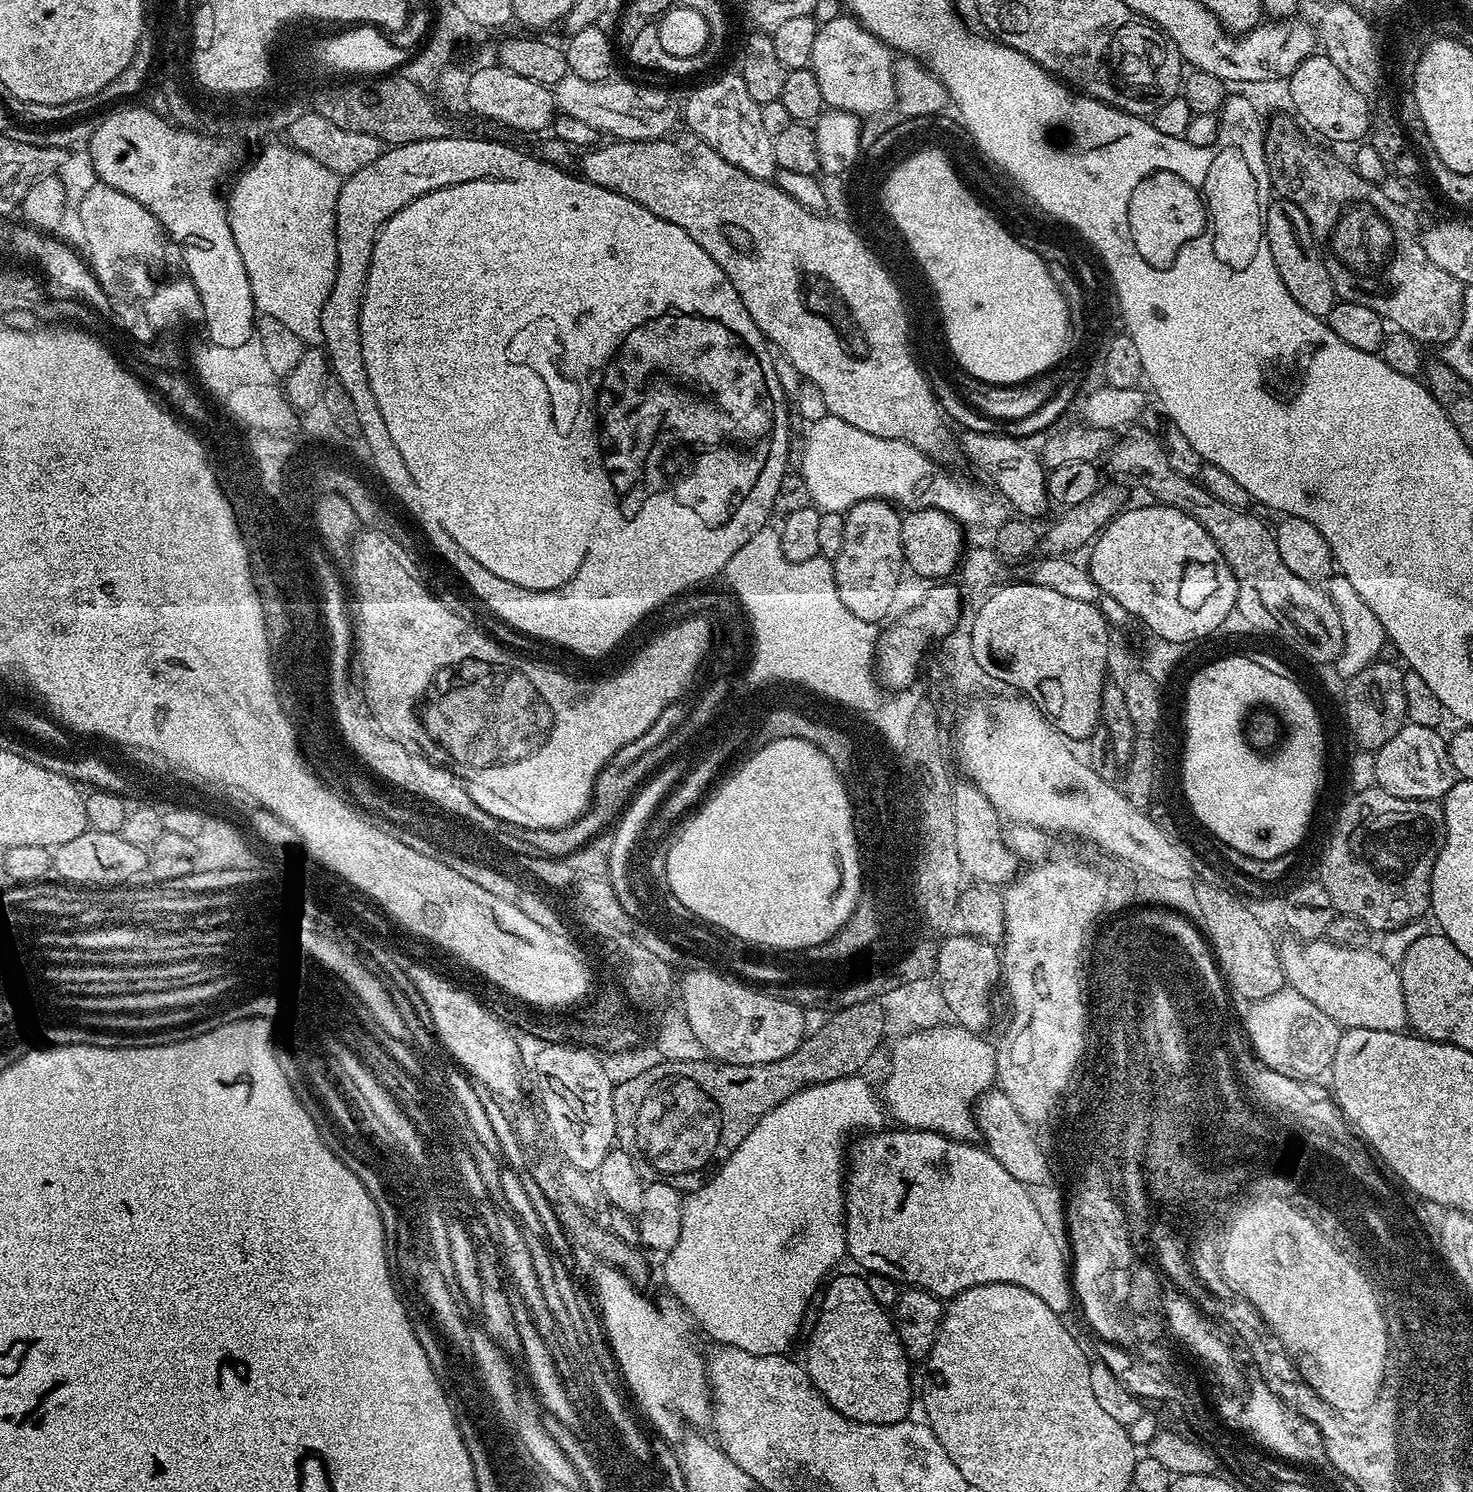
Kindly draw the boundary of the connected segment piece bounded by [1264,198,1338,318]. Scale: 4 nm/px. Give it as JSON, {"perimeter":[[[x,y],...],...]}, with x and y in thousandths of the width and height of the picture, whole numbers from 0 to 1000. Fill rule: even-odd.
{"perimeter":[[[868,133],[864,135],[859,139],[858,156],[861,158],[865,178],[868,178],[868,184],[870,184],[873,194],[876,194],[876,200],[878,200],[878,202],[881,202],[884,208],[889,208],[889,210],[897,213],[901,212],[902,208],[908,204],[908,199],[899,178],[899,170],[897,164],[893,162],[893,157],[889,149],[887,149],[887,143],[884,143],[884,141],[878,138],[878,135]]]}

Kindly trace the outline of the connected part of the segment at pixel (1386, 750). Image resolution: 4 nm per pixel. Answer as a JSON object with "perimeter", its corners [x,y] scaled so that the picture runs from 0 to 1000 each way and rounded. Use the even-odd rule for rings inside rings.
{"perimeter":[[[954,485],[952,489],[949,489],[949,492],[946,492],[946,495],[944,495],[944,497],[941,497],[941,500],[933,502],[933,506],[934,508],[934,526],[933,527],[941,529],[941,532],[946,532],[946,535],[955,535],[955,536],[974,536],[976,538],[980,537],[980,534],[982,534],[983,531],[988,526],[989,519],[988,513],[984,511],[984,505],[983,505],[983,500],[981,494],[974,488],[969,488],[968,487],[963,487],[962,485]]]}

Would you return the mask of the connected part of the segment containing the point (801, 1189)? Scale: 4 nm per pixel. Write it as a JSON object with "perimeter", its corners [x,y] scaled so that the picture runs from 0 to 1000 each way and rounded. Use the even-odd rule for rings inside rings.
{"perimeter":[[[583,720],[583,721],[580,721],[580,721],[575,721],[575,722],[574,722],[574,723],[569,723],[569,723],[568,723],[568,724],[567,724],[567,725],[566,725],[566,725],[561,725],[561,726],[560,726],[560,727],[551,727],[551,727],[550,727],[550,728],[549,728],[549,729],[549,729],[549,729],[545,729],[545,731],[544,731],[544,731],[543,731],[543,732],[542,732],[542,733],[542,733],[542,733],[539,733],[539,734],[538,734],[538,735],[537,735],[537,735],[536,735],[536,736],[534,736],[534,737],[533,737],[533,737],[532,737],[532,739],[531,739],[531,739],[530,739],[530,741],[529,741],[529,741],[528,741],[528,742],[527,742],[527,743],[524,743],[524,743],[523,743],[523,744],[522,744],[522,745],[521,745],[521,746],[521,746],[521,747],[520,747],[520,747],[519,747],[519,748],[518,748],[518,749],[517,749],[517,750],[516,750],[516,751],[515,751],[515,751],[515,751],[515,752],[514,752],[514,753],[513,753],[513,754],[513,754],[513,755],[511,755],[511,756],[511,756],[511,757],[510,757],[510,757],[509,757],[509,760],[506,760],[506,763],[506,763],[506,763],[505,763],[505,764],[504,764],[504,765],[504,765],[504,766],[503,766],[503,767],[502,767],[502,767],[502,767],[502,769],[501,769],[501,769],[500,769],[500,770],[499,770],[499,771],[498,771],[498,773],[496,773],[496,776],[495,776],[495,777],[494,777],[494,777],[494,777],[494,779],[492,779],[492,779],[492,779],[492,780],[490,780],[490,781],[489,781],[489,782],[488,782],[488,783],[487,783],[487,784],[486,784],[486,785],[485,785],[485,786],[485,786],[485,788],[484,788],[484,788],[483,788],[483,789],[483,789],[483,790],[481,790],[481,790],[480,790],[480,791],[479,791],[479,792],[478,792],[478,794],[477,794],[477,795],[477,795],[477,796],[475,796],[475,797],[475,797],[475,798],[473,798],[473,799],[468,799],[468,800],[466,800],[466,801],[465,801],[465,802],[464,802],[464,802],[464,802],[464,806],[464,806],[464,808],[464,808],[464,808],[463,808],[463,827],[460,827],[460,833],[460,833],[460,834],[458,834],[458,835],[457,835],[457,836],[456,836],[456,837],[456,837],[456,838],[454,838],[454,838],[453,838],[453,840],[452,840],[452,841],[451,841],[451,842],[451,842],[451,842],[450,842],[450,845],[451,845],[451,858],[451,858],[451,859],[452,859],[452,860],[453,860],[453,863],[454,863],[454,865],[455,865],[455,865],[456,865],[456,866],[454,866],[454,867],[456,867],[456,868],[456,868],[456,869],[457,869],[457,869],[458,869],[458,871],[460,871],[460,871],[461,871],[461,872],[462,872],[462,873],[462,873],[462,874],[464,874],[464,875],[464,875],[464,877],[465,877],[465,877],[466,877],[466,879],[467,879],[467,879],[468,879],[468,880],[469,880],[469,881],[470,881],[470,883],[470,883],[470,884],[471,884],[471,885],[472,885],[472,887],[473,887],[473,887],[473,887],[473,888],[474,888],[474,890],[475,890],[475,892],[475,892],[475,893],[476,893],[476,893],[477,893],[477,895],[478,895],[478,893],[479,893],[479,894],[479,894],[479,895],[481,895],[481,895],[481,895],[481,897],[482,897],[482,897],[483,897],[483,898],[486,898],[486,899],[483,899],[483,899],[485,899],[485,900],[486,900],[486,901],[487,901],[487,901],[489,901],[489,902],[491,902],[491,901],[493,901],[493,901],[495,901],[495,901],[496,901],[496,902],[498,902],[498,903],[499,903],[499,903],[500,903],[500,904],[501,904],[501,905],[506,905],[506,908],[515,908],[515,908],[515,908],[515,909],[528,909],[528,908],[530,908],[530,908],[532,908],[532,907],[534,907],[534,906],[535,906],[535,905],[536,905],[536,905],[535,905],[535,904],[534,904],[534,903],[535,903],[535,903],[536,903],[536,902],[537,902],[537,901],[538,901],[538,900],[539,900],[539,899],[540,899],[540,898],[540,898],[540,895],[542,895],[542,895],[543,895],[543,895],[544,895],[544,893],[544,893],[544,892],[544,892],[544,890],[544,890],[544,889],[545,889],[545,886],[544,886],[544,882],[545,882],[545,881],[546,881],[546,880],[547,880],[547,877],[547,877],[547,874],[548,874],[548,873],[550,873],[550,873],[551,873],[551,872],[552,872],[552,871],[553,871],[553,869],[553,869],[553,869],[554,869],[554,868],[555,868],[555,867],[556,867],[556,866],[557,866],[557,865],[557,865],[557,863],[558,863],[558,861],[559,861],[559,861],[559,861],[559,860],[560,860],[560,859],[561,859],[561,858],[562,858],[562,857],[563,857],[563,855],[563,855],[563,853],[564,853],[564,853],[565,853],[565,852],[566,852],[566,851],[565,851],[565,851],[564,851],[564,850],[565,850],[565,849],[566,849],[566,849],[567,849],[567,847],[568,847],[568,847],[569,847],[569,846],[570,846],[570,845],[570,845],[570,844],[572,844],[572,843],[572,843],[572,844],[574,844],[574,842],[574,842],[574,840],[575,840],[575,838],[576,838],[576,830],[575,830],[575,830],[574,830],[574,824],[574,824],[574,824],[573,824],[573,792],[574,792],[574,790],[574,790],[574,767],[574,767],[574,769],[573,769],[573,763],[574,763],[574,763],[575,763],[575,761],[576,761],[576,759],[578,759],[578,758],[580,758],[580,757],[580,757],[580,756],[587,756],[587,757],[584,757],[584,757],[597,757],[597,757],[599,757],[599,756],[600,756],[600,755],[601,755],[601,753],[600,753],[600,751],[601,751],[601,751],[601,751],[601,743],[601,743],[601,742],[600,742],[600,741],[599,741],[599,739],[599,739],[599,737],[598,737],[598,735],[597,735],[597,735],[597,735],[597,734],[595,734],[595,733],[595,733],[595,735],[594,735],[594,733],[593,733],[593,733],[592,733],[592,729],[591,729],[591,728],[591,728],[591,727],[589,727],[589,727],[589,727],[589,725],[588,725],[588,725],[587,725],[587,724],[589,724],[589,723],[587,723],[587,722],[587,722],[587,721],[586,721],[586,721],[584,721],[584,720]]]}

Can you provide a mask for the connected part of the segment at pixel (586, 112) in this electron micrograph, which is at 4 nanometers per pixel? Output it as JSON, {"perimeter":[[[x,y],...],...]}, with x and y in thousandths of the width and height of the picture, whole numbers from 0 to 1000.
{"perimeter":[[[388,50],[382,51],[376,57],[377,72],[387,79],[392,79],[392,82],[398,82],[403,88],[420,94],[449,94],[457,88],[459,80],[460,83],[460,72],[451,62],[445,59],[439,59],[437,56],[431,56],[429,54],[418,54],[413,52],[409,55],[398,55],[398,52],[392,52]]]}

